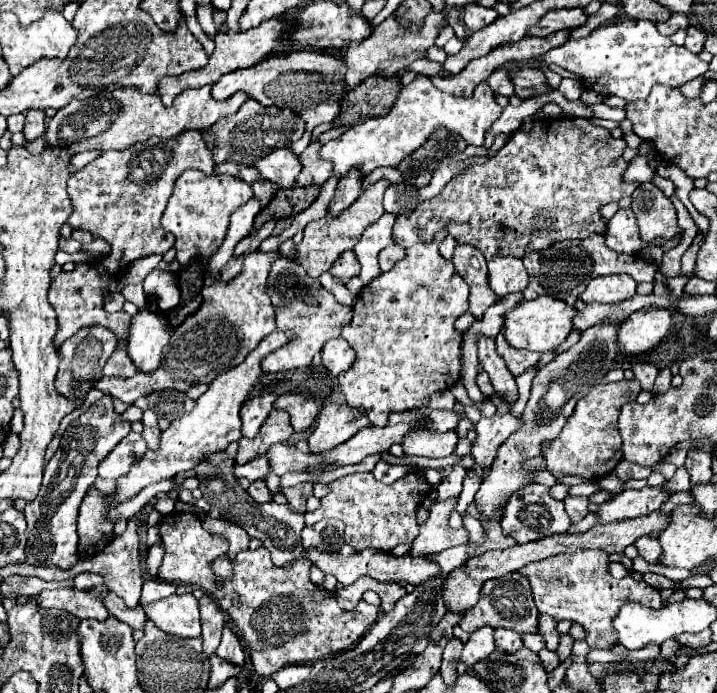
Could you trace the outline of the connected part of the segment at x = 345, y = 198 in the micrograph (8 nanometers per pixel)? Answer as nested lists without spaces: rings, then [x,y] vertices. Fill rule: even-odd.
[[[352,173],[352,177],[344,177],[344,181],[338,181],[336,193],[328,205],[328,215],[338,217],[360,197],[360,193],[362,193],[362,181],[356,181],[356,173]]]

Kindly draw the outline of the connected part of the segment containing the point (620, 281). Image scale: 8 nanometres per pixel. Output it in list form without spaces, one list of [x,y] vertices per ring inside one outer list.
[[[606,275],[596,277],[588,283],[586,291],[580,295],[582,303],[618,303],[634,297],[636,281],[628,275]]]

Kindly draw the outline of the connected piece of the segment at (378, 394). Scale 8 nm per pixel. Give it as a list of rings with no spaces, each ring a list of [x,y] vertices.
[[[440,233],[440,237],[428,245],[408,247],[404,259],[400,259],[388,273],[382,273],[368,283],[354,303],[352,323],[342,329],[342,337],[356,351],[356,361],[348,371],[338,375],[340,391],[346,397],[346,405],[364,409],[366,417],[376,427],[386,427],[390,413],[410,411],[426,403],[432,393],[454,387],[460,379],[462,335],[456,331],[454,323],[468,311],[468,285],[456,275],[454,265],[438,253],[438,245],[444,237],[446,233]]]

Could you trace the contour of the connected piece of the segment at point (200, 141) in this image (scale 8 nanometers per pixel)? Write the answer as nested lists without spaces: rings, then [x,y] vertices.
[[[204,131],[184,133],[184,137],[174,137],[168,141],[152,137],[120,153],[102,153],[68,179],[68,195],[74,209],[68,217],[68,225],[72,229],[90,231],[94,237],[108,241],[112,251],[108,257],[96,263],[76,265],[74,271],[62,271],[52,279],[48,301],[54,307],[60,325],[54,339],[56,345],[62,345],[78,329],[88,325],[104,325],[116,333],[118,341],[128,339],[130,315],[124,311],[112,315],[102,309],[104,285],[120,279],[128,263],[152,253],[164,255],[174,245],[174,237],[162,229],[160,217],[172,195],[174,181],[186,169],[200,169],[206,175],[214,173],[212,149],[204,141]]]

